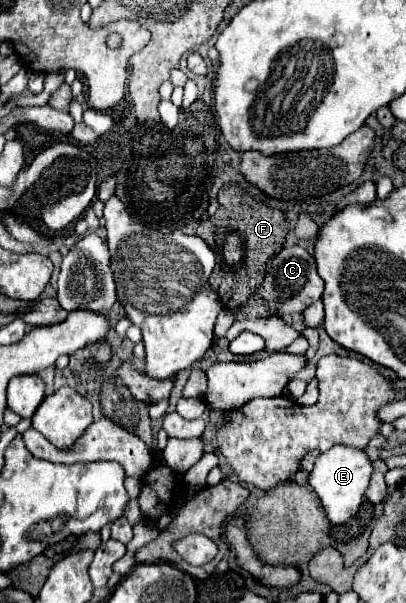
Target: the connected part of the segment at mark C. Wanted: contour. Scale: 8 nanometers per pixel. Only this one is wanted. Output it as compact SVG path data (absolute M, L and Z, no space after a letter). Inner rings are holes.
M300 245L284 247L270 261L270 267L264 275L264 283L258 287L258 291L254 291L254 295L250 295L250 303L246 303L246 307L242 307L242 311L234 311L234 319L246 321L246 319L270 319L270 317L300 315L306 307L310 307L314 301L318 301L322 297L322 291L324 291L324 281L316 271L314 257ZM284 291L292 291L292 295L286 299ZM270 311L274 311L274 315L270 315Z

